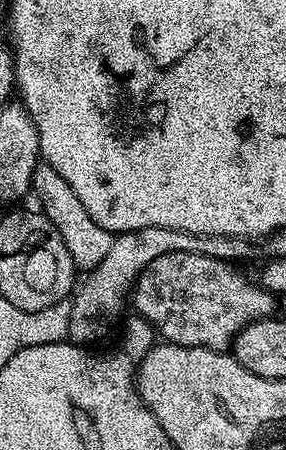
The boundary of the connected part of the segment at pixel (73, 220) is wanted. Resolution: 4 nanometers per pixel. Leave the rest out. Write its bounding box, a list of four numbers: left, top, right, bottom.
[33,165,115,269]

